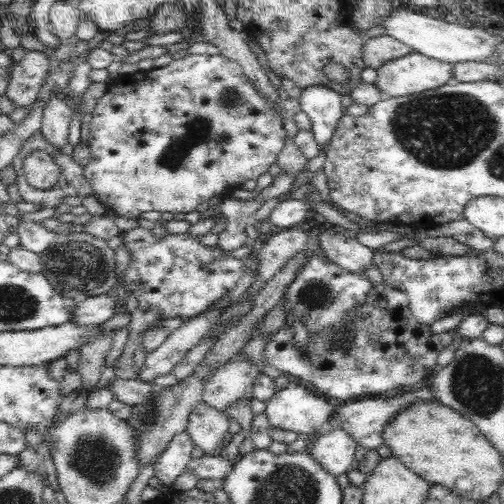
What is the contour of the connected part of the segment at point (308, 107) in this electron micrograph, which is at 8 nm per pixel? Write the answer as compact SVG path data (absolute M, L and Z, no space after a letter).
M310 86L302 89L300 94L301 110L310 118L310 129L320 149L329 145L340 117L344 115L340 97L340 94L325 86Z

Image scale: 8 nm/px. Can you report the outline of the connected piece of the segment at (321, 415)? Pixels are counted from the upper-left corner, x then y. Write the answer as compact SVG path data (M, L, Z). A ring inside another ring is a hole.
M293 379L266 402L264 414L269 427L290 430L299 436L326 429L334 404L326 402L312 388Z

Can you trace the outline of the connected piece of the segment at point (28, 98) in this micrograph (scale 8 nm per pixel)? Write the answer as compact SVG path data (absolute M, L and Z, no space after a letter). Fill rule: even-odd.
M30 51L13 66L5 93L16 107L28 106L29 109L29 106L36 100L52 62L46 53Z

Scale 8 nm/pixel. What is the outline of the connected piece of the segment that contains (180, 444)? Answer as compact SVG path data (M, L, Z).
M186 431L176 433L153 464L156 478L161 483L171 486L174 480L185 472L186 465L192 460L190 453L194 447Z

